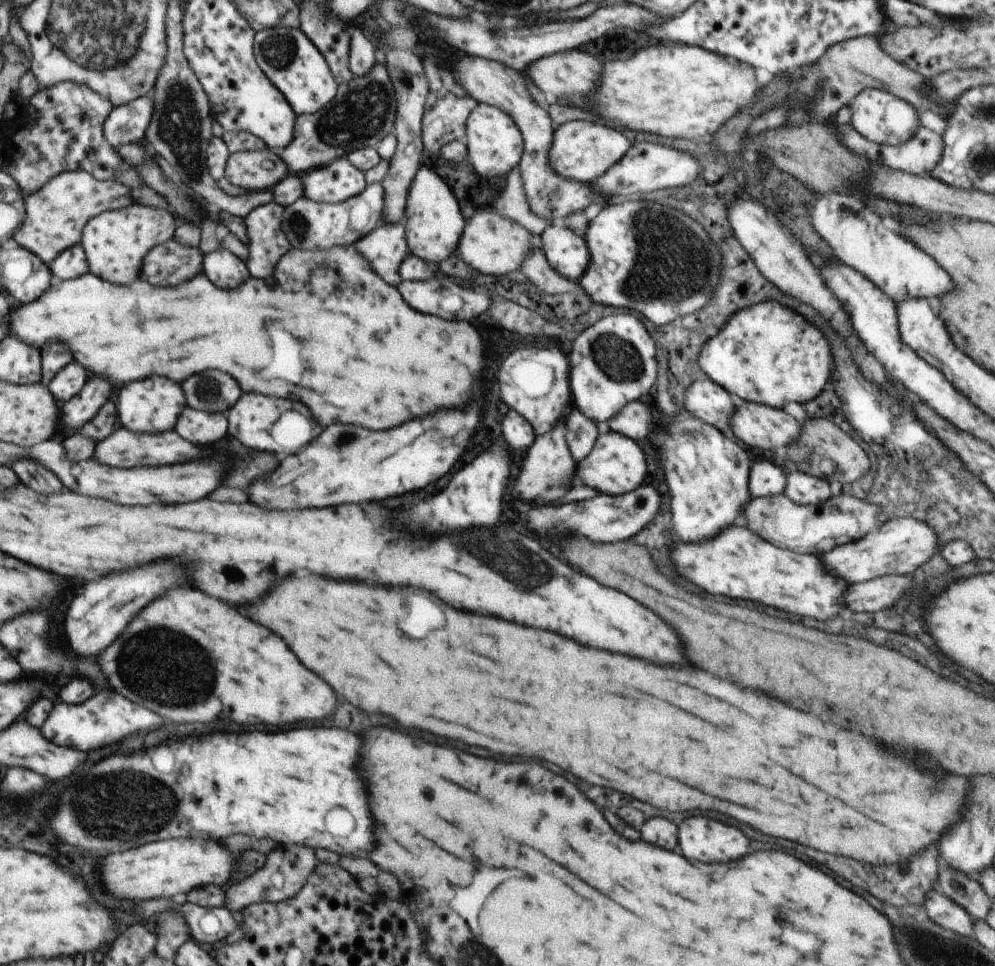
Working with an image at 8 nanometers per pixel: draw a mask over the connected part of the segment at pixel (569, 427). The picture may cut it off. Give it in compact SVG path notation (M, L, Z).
M572 406L566 416L565 439L576 462L590 454L598 435L596 423Z

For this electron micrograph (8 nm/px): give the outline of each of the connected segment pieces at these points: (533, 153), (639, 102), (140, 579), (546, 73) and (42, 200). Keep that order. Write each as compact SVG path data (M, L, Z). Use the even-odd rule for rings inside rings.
M464 55L458 59L455 65L450 64L450 68L453 68L457 81L474 100L503 110L518 125L523 136L524 149L522 160L518 164L519 172L523 180L526 200L534 214L542 216L550 222L553 218L564 218L569 214L582 211L592 203L598 204L606 201L609 204L612 202L590 188L590 183L562 178L550 168L549 150L555 131L552 128L552 119L550 119L548 110L542 108L531 97L531 94L528 94L528 88L524 86L524 78L516 70L512 70L500 62L490 62L486 58L472 55Z
M684 43L660 44L638 50L628 60L612 60L602 64L600 86L594 92L591 108L606 120L618 120L626 128L660 135L665 140L686 138L686 140L709 139L720 126L741 110L742 106L758 92L754 68L735 59L707 51L702 47Z
M172 562L152 564L146 568L138 568L124 574L110 574L96 582L88 582L84 590L78 592L78 596L72 600L70 610L66 612L64 620L64 632L68 636L68 644L76 655L82 657L96 657L102 650L106 650L128 626L128 622L154 598L162 596L162 592L184 586L184 570L178 568ZM134 572L134 576L132 576Z
M566 50L566 52L544 56L536 62L532 62L528 66L528 74L544 94L554 94L556 98L564 98L564 100L572 102L572 106L584 108L584 106L588 106L588 100L584 100L584 96L588 96L598 84L600 62L582 50Z
M85 170L57 174L38 193L25 196L25 221L11 244L27 248L50 267L60 253L81 242L90 220L106 211L125 209L134 202L132 189L116 178L98 180Z

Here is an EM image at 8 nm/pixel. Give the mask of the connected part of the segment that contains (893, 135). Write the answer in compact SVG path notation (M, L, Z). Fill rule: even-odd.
M867 88L859 92L848 105L852 111L851 122L853 127L864 138L879 145L896 145L906 142L917 131L918 112L906 101L894 96L885 90Z

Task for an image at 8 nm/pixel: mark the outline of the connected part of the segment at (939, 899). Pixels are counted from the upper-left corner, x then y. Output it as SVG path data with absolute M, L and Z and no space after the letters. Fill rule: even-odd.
M938 888L930 889L923 900L928 916L948 930L953 930L962 936L974 937L974 919L969 912L948 898Z

